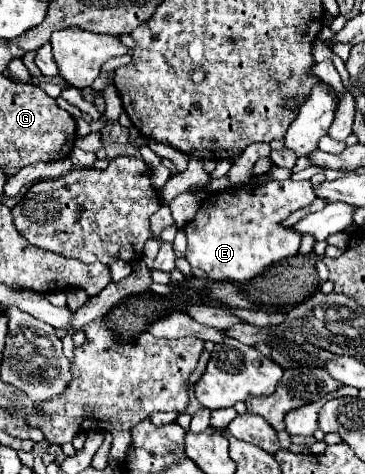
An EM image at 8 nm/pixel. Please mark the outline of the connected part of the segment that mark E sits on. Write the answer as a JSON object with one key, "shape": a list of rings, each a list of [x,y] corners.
{"shape":[[[294,180],[244,184],[208,194],[200,202],[196,216],[182,228],[188,240],[186,260],[192,268],[206,270],[210,280],[246,282],[258,276],[264,268],[298,254],[302,236],[292,228],[282,228],[280,222],[294,210],[308,206],[314,198],[316,196],[310,182]]]}

